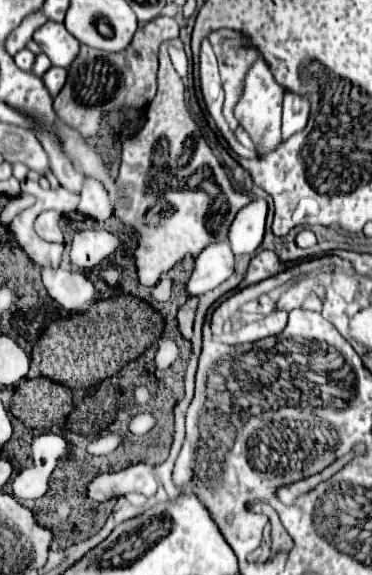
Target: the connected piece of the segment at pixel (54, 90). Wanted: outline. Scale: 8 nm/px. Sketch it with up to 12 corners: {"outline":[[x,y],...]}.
{"outline":[[51,66],[43,82],[53,98],[67,80],[67,68]]}

